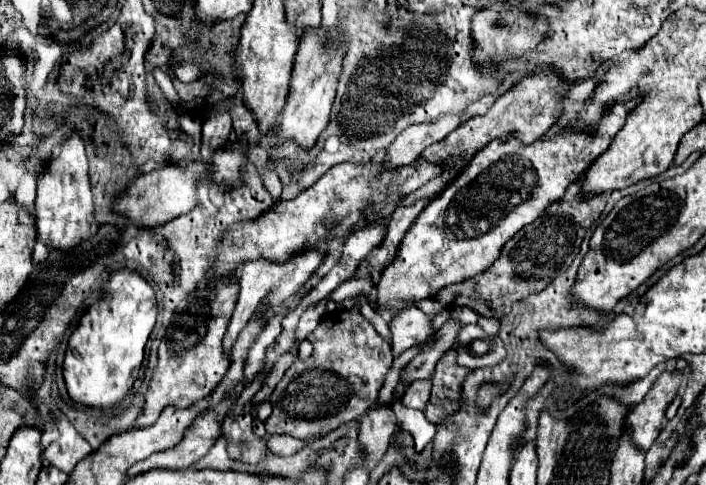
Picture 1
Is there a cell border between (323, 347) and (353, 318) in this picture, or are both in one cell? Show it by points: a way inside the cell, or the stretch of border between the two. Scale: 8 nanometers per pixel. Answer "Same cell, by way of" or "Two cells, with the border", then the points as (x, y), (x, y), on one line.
Same cell, by way of (329, 346)

